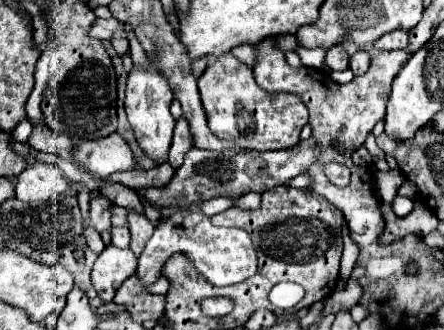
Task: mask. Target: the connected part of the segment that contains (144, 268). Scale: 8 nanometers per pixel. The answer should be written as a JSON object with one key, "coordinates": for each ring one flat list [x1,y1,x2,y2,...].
{"coordinates":[[200,203,180,209,176,215,168,217,150,237,146,243,140,259,138,259,138,275,142,277,144,285,150,285,160,277,162,265,174,253,186,253,200,275,204,275,212,285,224,287,244,281,256,273,256,251,250,237,242,229,228,229,228,227,214,227,210,219,200,211]]}

